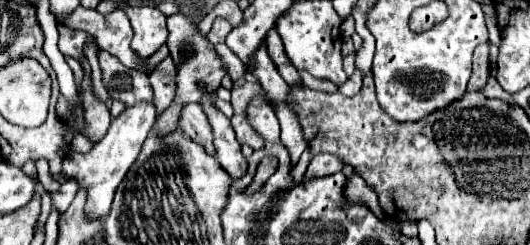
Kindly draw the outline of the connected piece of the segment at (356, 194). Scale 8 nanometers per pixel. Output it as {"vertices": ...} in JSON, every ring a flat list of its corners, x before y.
{"vertices":[[348,176,346,196,348,196,348,200,352,200,352,202,364,202,378,218,386,220,386,212,382,210,380,202,378,202,376,190,370,190,360,176]]}

